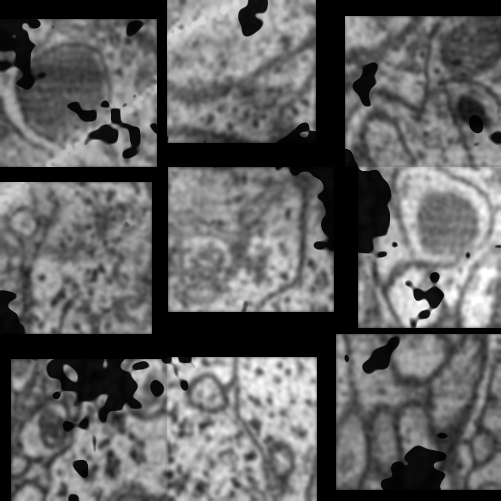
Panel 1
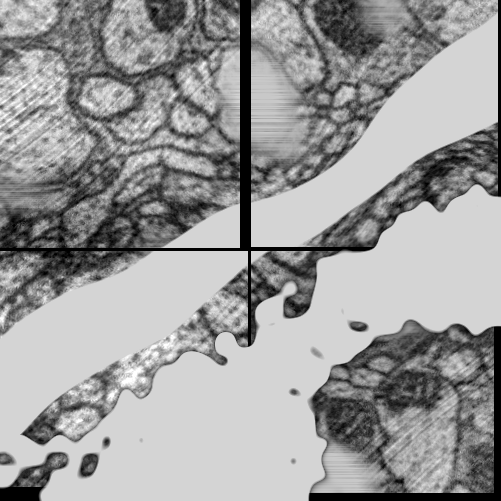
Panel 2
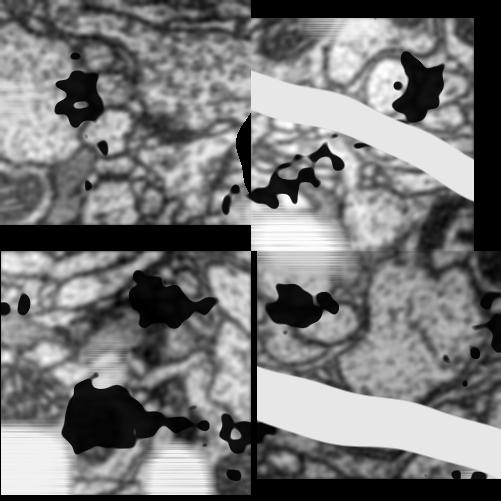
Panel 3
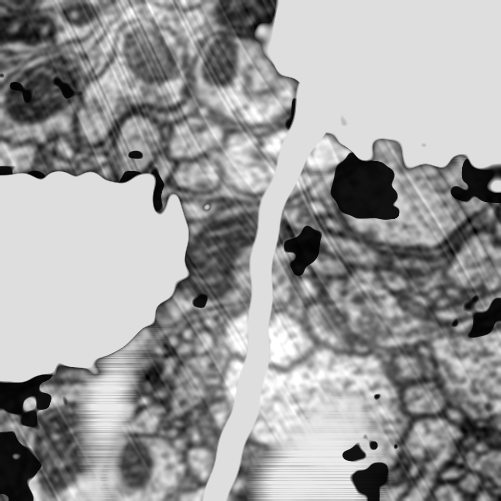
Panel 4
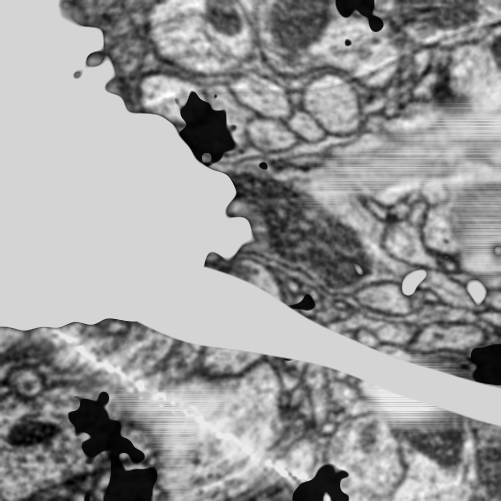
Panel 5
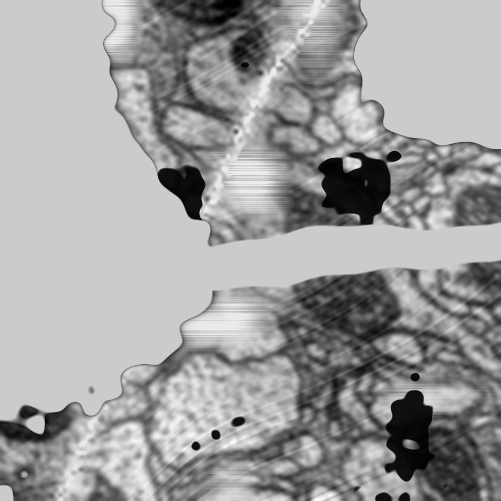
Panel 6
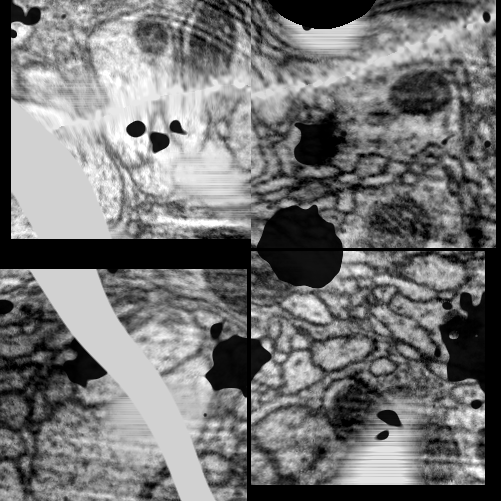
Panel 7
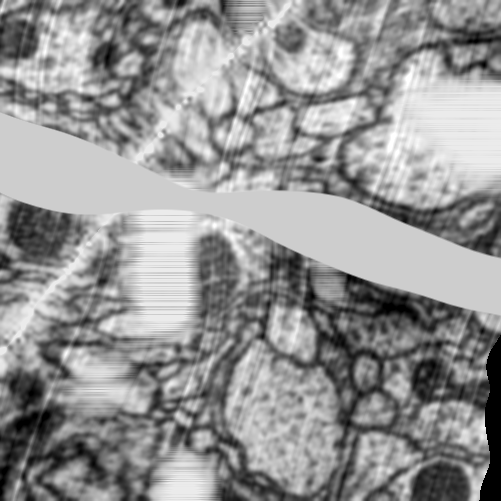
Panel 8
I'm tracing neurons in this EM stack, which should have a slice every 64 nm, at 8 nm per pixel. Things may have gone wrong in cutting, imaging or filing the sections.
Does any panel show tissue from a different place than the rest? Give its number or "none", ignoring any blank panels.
1

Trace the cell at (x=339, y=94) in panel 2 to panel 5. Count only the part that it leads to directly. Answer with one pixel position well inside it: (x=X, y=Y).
(x=422, y=56)

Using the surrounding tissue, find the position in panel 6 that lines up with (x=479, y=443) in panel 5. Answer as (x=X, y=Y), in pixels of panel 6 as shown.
(x=496, y=493)

